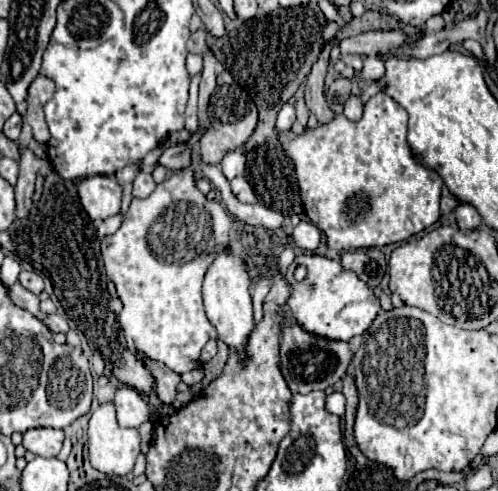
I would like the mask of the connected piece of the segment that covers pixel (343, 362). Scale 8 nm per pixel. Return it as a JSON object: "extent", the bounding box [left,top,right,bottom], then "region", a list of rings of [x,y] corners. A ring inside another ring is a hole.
{"extent":[280,317,352,395],"region":[[[294,317],[288,319],[282,327],[282,339],[280,339],[280,371],[282,377],[292,393],[308,395],[312,391],[324,391],[326,387],[332,387],[336,381],[346,377],[348,365],[352,361],[352,349],[346,341],[332,341],[314,333],[308,333],[298,325]]]}

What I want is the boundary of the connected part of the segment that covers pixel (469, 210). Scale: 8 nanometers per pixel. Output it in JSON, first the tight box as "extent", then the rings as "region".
{"extent":[454,203,482,231],"region":[[[460,203],[456,209],[454,209],[454,215],[456,215],[456,221],[458,221],[458,227],[462,231],[468,231],[468,229],[476,229],[482,219],[480,219],[480,213],[468,205],[468,203]]]}

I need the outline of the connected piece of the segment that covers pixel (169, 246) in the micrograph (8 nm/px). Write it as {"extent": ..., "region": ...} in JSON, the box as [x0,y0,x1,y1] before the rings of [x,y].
{"extent":[102,167,242,375],"region":[[[190,167],[174,171],[164,183],[154,189],[150,197],[132,199],[120,229],[114,235],[104,237],[102,259],[108,281],[116,285],[118,299],[122,301],[118,323],[124,337],[130,341],[130,345],[134,345],[134,349],[142,351],[154,361],[164,363],[178,375],[202,367],[200,351],[208,339],[216,337],[216,329],[210,325],[204,313],[204,273],[222,251],[230,249],[232,243],[242,237],[242,227],[242,221],[230,217],[216,199],[208,199],[196,187],[196,177]]]}

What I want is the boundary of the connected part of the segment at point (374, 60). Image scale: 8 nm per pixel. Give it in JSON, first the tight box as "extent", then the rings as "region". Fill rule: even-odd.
{"extent":[360,57,384,81],"region":[[[364,57],[364,65],[360,69],[360,79],[376,81],[384,75],[384,63],[380,57]]]}

